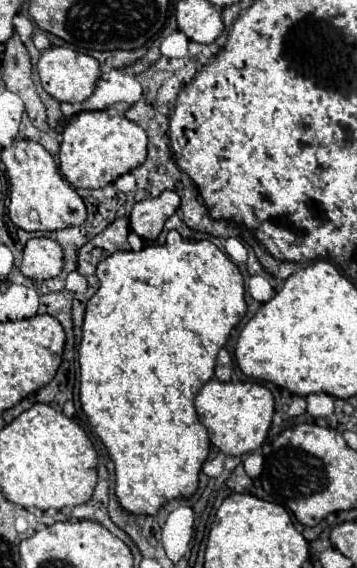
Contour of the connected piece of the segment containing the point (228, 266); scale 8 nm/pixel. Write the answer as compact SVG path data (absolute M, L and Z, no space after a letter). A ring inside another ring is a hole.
M169 231L165 245L147 245L139 253L117 251L111 257L103 259L97 265L97 279L101 285L99 285L97 293L87 303L87 313L85 313L85 323L83 323L83 339L79 345L81 409L87 415L87 421L93 425L93 429L97 431L97 435L101 437L103 445L107 447L107 451L111 455L115 469L115 493L117 493L119 505L127 513L149 517L149 515L155 515L163 503L177 499L177 497L191 497L197 491L199 473L201 473L201 467L203 467L207 455L209 455L209 437L207 437L205 427L197 419L193 401L195 401L197 391L207 381L213 379L217 353L227 343L231 329L239 323L241 315L247 311L243 277L241 277L237 265L223 251L219 251L211 241L185 241L177 231Z

